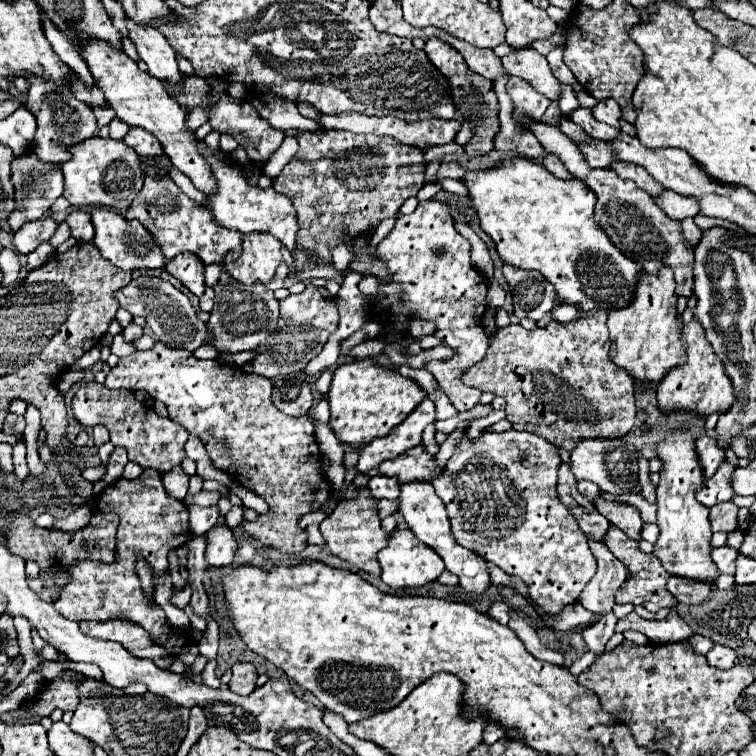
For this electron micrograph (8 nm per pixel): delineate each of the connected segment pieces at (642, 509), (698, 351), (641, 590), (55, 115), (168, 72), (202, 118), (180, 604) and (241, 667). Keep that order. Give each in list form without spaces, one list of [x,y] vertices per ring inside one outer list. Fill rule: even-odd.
[[[601,492],[603,498],[607,498],[607,500],[619,500],[619,502],[627,502],[635,506],[639,510],[640,516],[644,523],[656,523],[657,505],[647,502],[642,497],[641,493],[627,493],[615,496],[609,494],[608,492]]]
[[[693,316],[689,324],[683,326],[683,340],[687,344],[687,362],[679,368],[671,368],[667,376],[657,386],[657,400],[661,410],[695,410],[703,416],[709,416],[713,412],[727,412],[731,404],[735,402],[735,394],[731,388],[731,382],[727,380],[727,374],[723,372],[723,362],[715,356],[715,350],[711,348],[709,340],[705,338],[703,326]]]
[[[611,524],[607,536],[603,536],[605,544],[609,546],[609,550],[615,554],[615,558],[619,558],[625,566],[627,566],[628,577],[622,584],[619,592],[617,592],[615,600],[617,604],[641,604],[643,608],[647,608],[649,612],[657,612],[663,606],[677,606],[677,600],[671,596],[671,592],[667,592],[667,572],[663,572],[663,566],[659,564],[659,560],[651,554],[645,554],[639,550],[637,542],[633,538],[629,538],[623,530],[619,530],[615,524]]]
[[[53,80],[31,84],[25,106],[37,118],[37,134],[35,134],[33,152],[43,162],[61,164],[61,162],[69,160],[69,152],[67,152],[69,146],[83,142],[99,132],[93,110],[87,104],[79,102],[67,84],[55,84]]]
[[[125,18],[125,24],[129,30],[129,38],[139,52],[139,58],[149,68],[149,74],[159,80],[181,82],[183,74],[177,68],[175,50],[169,46],[165,36],[153,26],[135,24],[131,18]]]
[[[195,108],[189,116],[187,116],[187,120],[185,120],[185,124],[187,124],[187,130],[191,130],[191,132],[195,132],[201,124],[205,124],[207,122],[207,110],[205,108]]]
[[[189,584],[186,585],[186,587],[182,590],[179,590],[177,594],[173,594],[171,596],[171,602],[177,606],[177,608],[181,608],[181,610],[185,610],[187,608],[187,604],[190,602],[192,594],[192,589]]]
[[[237,662],[233,668],[233,678],[229,682],[229,690],[247,696],[249,692],[255,690],[255,682],[257,682],[257,670],[251,662]]]

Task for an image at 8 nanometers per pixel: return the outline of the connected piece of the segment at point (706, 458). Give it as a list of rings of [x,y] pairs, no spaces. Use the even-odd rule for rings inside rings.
[[[707,434],[699,436],[697,442],[695,442],[695,450],[697,450],[697,456],[699,456],[699,462],[701,462],[701,468],[705,472],[705,476],[713,476],[717,466],[723,462],[725,454],[723,450],[719,448],[719,444],[715,444],[715,438],[709,438]]]

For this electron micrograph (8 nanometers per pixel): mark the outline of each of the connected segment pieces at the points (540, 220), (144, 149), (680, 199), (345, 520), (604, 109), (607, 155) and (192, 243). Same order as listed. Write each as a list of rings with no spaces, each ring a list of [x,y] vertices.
[[[515,156],[487,170],[465,170],[461,182],[469,190],[469,204],[477,212],[481,230],[491,236],[499,258],[505,264],[541,272],[555,286],[559,302],[579,306],[583,312],[593,308],[613,310],[629,304],[641,268],[637,262],[623,256],[595,224],[595,194],[591,194],[589,188],[583,188],[579,180],[559,180],[545,166],[523,156]]]
[[[129,128],[129,132],[125,134],[123,140],[125,140],[125,144],[129,144],[141,158],[163,154],[163,148],[161,148],[159,140],[155,140],[155,136],[151,136],[151,132],[145,132],[143,128]]]
[[[665,190],[663,194],[655,196],[653,200],[655,200],[655,204],[659,204],[659,208],[663,208],[663,212],[667,212],[675,220],[695,216],[699,212],[699,200],[689,198],[689,196],[677,196],[677,200],[673,200],[671,190]]]
[[[359,488],[359,496],[355,500],[341,500],[329,518],[325,518],[321,522],[321,534],[323,540],[329,548],[329,552],[333,552],[335,556],[351,562],[353,566],[357,566],[359,570],[365,570],[369,574],[379,576],[381,568],[377,562],[377,552],[387,544],[389,534],[381,530],[381,520],[377,516],[375,510],[375,498],[371,498],[367,488]]]
[[[601,100],[597,102],[593,108],[591,108],[593,116],[599,120],[599,122],[605,122],[613,128],[619,128],[619,118],[621,118],[621,108],[615,100]]]
[[[593,140],[591,144],[579,144],[579,146],[593,168],[607,168],[617,158],[615,146],[607,140]]]
[[[145,176],[145,186],[127,208],[125,218],[137,218],[151,232],[151,236],[155,236],[159,248],[163,248],[163,254],[167,258],[181,252],[193,252],[201,258],[203,264],[217,264],[227,252],[235,252],[237,256],[241,252],[241,232],[219,226],[203,206],[187,198],[181,188],[167,176]]]

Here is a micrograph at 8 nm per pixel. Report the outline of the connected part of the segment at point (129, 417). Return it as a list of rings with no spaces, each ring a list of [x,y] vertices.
[[[89,382],[79,386],[75,398],[71,400],[71,410],[83,426],[103,424],[105,428],[109,428],[113,446],[123,446],[129,454],[129,460],[137,462],[141,468],[155,468],[157,472],[165,474],[179,466],[185,458],[185,442],[189,438],[189,432],[181,424],[169,418],[161,418],[151,408],[145,408],[141,412],[139,400],[133,396],[133,392],[111,390],[105,384]]]

